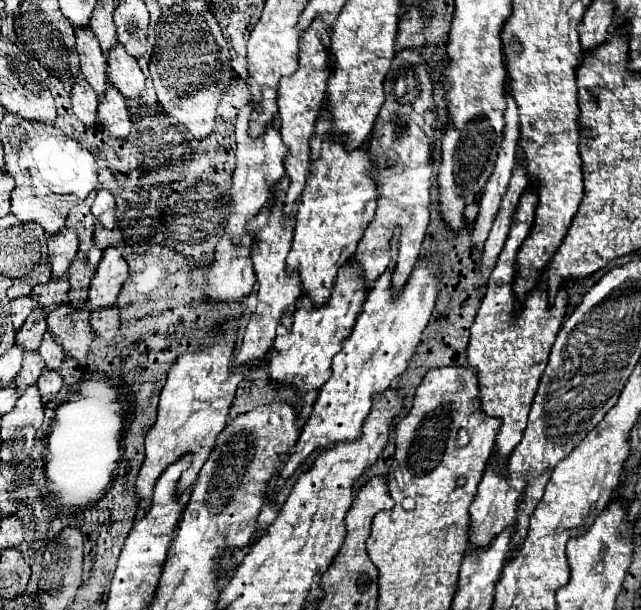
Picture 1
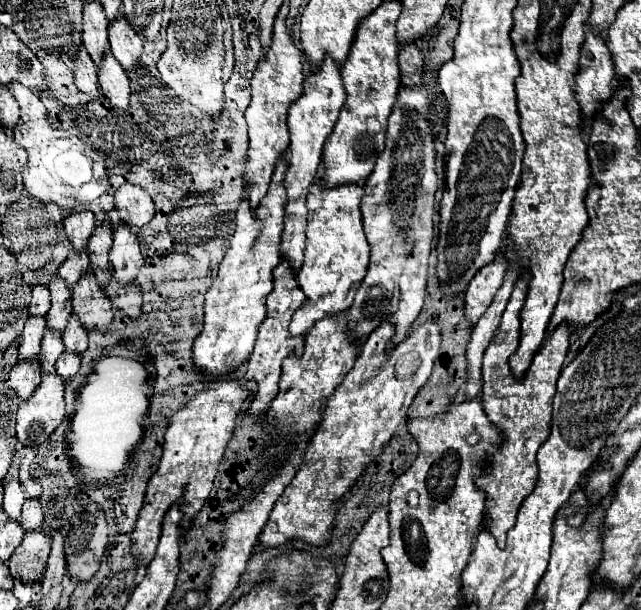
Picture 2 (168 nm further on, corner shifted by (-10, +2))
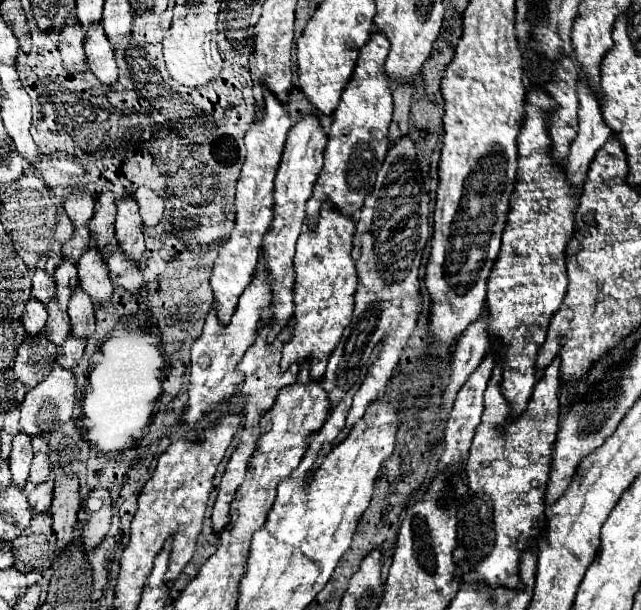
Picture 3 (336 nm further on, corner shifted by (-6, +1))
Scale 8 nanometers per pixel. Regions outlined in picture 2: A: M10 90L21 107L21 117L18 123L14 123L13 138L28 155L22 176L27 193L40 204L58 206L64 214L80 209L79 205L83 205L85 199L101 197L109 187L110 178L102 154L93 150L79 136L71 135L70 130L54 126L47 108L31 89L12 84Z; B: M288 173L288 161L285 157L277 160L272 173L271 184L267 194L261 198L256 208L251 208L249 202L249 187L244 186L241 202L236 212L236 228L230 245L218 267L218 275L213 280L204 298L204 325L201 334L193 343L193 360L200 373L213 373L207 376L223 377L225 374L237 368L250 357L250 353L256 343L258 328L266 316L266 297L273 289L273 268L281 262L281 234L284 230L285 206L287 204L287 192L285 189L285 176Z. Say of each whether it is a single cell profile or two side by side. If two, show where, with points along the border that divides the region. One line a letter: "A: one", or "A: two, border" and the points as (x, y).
A: one
B: one

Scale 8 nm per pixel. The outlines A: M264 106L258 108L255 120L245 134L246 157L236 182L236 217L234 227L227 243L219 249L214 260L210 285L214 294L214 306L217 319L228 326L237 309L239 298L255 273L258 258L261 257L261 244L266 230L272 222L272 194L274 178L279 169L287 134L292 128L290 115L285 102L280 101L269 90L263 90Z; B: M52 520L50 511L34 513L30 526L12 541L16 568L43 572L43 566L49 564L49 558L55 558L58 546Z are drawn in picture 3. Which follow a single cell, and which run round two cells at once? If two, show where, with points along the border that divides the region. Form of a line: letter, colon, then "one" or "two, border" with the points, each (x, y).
A: one
B: one

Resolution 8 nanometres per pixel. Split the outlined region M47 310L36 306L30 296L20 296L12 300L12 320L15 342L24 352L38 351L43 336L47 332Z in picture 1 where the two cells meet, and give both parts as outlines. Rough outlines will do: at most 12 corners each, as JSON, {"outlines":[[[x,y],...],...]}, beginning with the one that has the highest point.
{"outlines":[[[30,296],[12,300],[15,332],[21,329],[34,308]],[[36,306],[16,331],[14,344],[38,351],[47,332],[46,313]]]}

